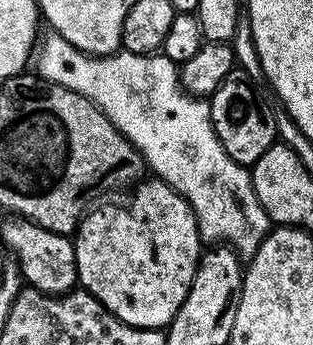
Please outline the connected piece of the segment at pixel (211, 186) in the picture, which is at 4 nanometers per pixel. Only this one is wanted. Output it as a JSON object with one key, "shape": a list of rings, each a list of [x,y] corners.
{"shape":[[[53,32],[41,39],[36,50],[38,70],[47,83],[63,86],[72,92],[80,92],[92,104],[96,104],[116,124],[116,128],[138,149],[142,161],[155,179],[168,183],[177,194],[185,195],[186,186],[198,186],[188,194],[188,201],[198,221],[198,237],[206,244],[231,246],[243,259],[248,260],[260,248],[272,229],[269,216],[264,212],[260,200],[256,200],[250,170],[240,165],[224,152],[210,119],[210,104],[205,98],[196,98],[186,93],[178,78],[179,67],[161,54],[86,54],[78,50],[68,40]]]}

